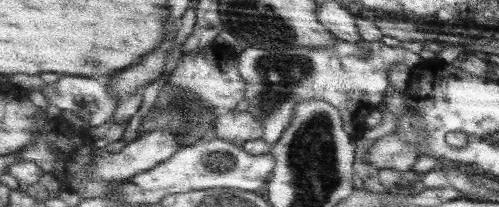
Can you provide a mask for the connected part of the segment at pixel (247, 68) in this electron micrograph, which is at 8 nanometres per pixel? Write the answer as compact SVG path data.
M339 39L327 47L279 47L279 49L257 49L249 47L241 53L241 71L247 81L247 101L249 111L261 117L265 125L263 139L277 145L283 139L287 127L291 127L295 117L295 107L307 99L321 99L337 107L343 115L345 129L349 135L359 139L365 131L365 117L371 113L371 105L377 107L387 99L389 77L387 69L393 63L405 63L415 67L423 63L423 57L407 51L405 47L389 47L379 41L381 47L365 53L361 45Z

